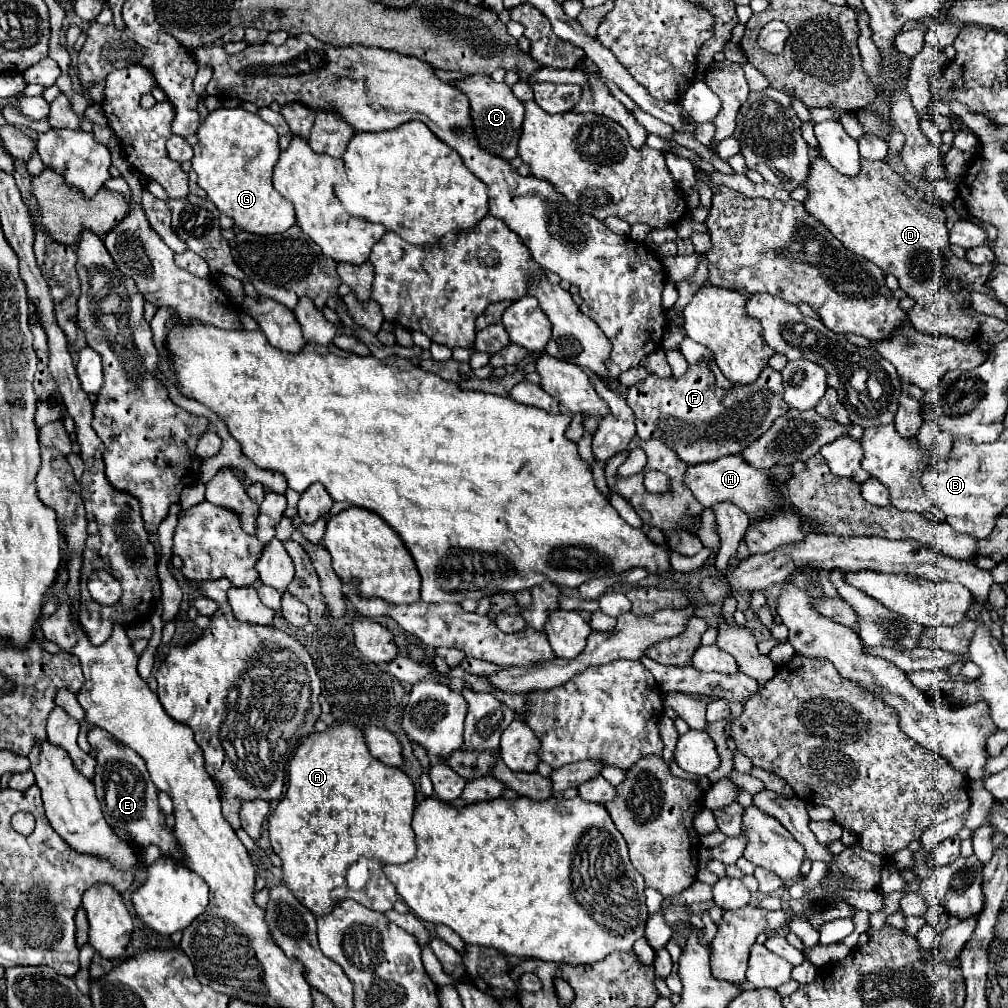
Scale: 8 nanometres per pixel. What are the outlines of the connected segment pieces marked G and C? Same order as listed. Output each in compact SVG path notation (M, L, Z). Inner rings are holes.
M220 107L204 119L196 137L198 143L192 147L192 169L198 175L198 187L208 193L208 199L220 213L236 221L238 229L258 235L276 235L288 231L296 223L292 203L272 187L272 171L280 157L278 133L274 127L242 107Z
M470 75L462 81L452 83L456 89L466 93L470 101L470 119L472 119L472 129L478 139L478 145L484 151L490 151L492 155L498 155L506 161L512 161L516 153L516 145L520 139L520 127L522 127L522 117L524 117L524 105L518 101L512 93L512 89L506 83L496 83L490 75Z

